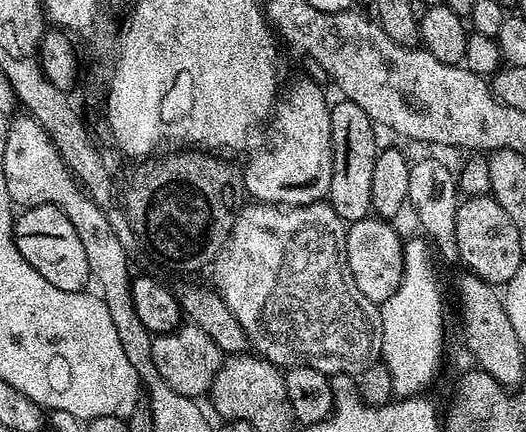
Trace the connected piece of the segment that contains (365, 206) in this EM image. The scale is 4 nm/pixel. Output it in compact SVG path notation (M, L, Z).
M345 98L339 99L339 104L336 103L330 109L330 129L332 130L332 138L334 139L334 165L332 166L332 182L330 183L330 191L328 193L328 203L332 206L332 210L336 210L336 214L340 219L345 220L347 222L353 222L356 220L364 220L367 219L371 215L372 209L370 207L370 203L372 202L372 169L376 166L376 158L378 157L378 153L380 151L380 143L378 144L378 140L374 137L374 131L376 131L376 125L373 120L370 119L368 114L364 114L364 110L360 110L360 106L356 106L356 102L352 102L351 100L347 100Z

